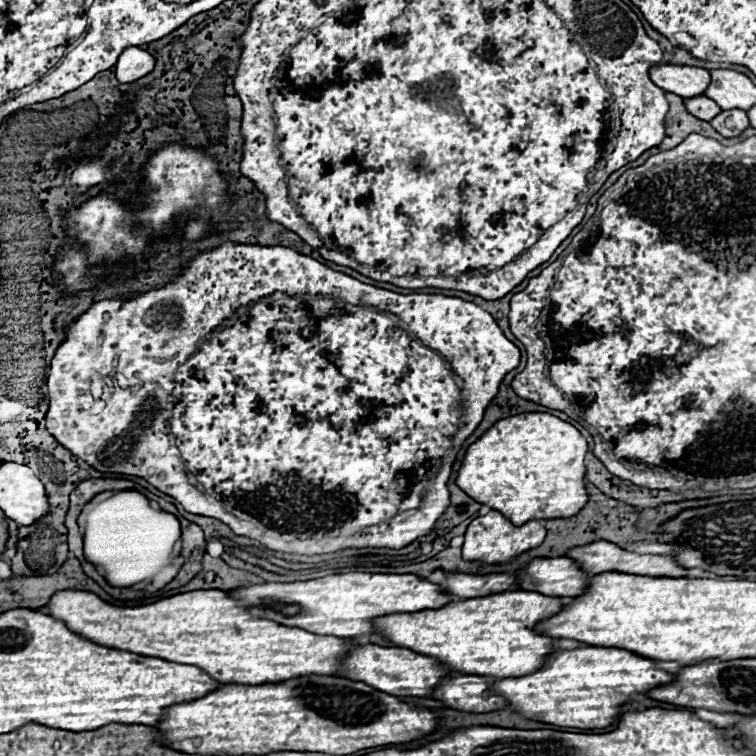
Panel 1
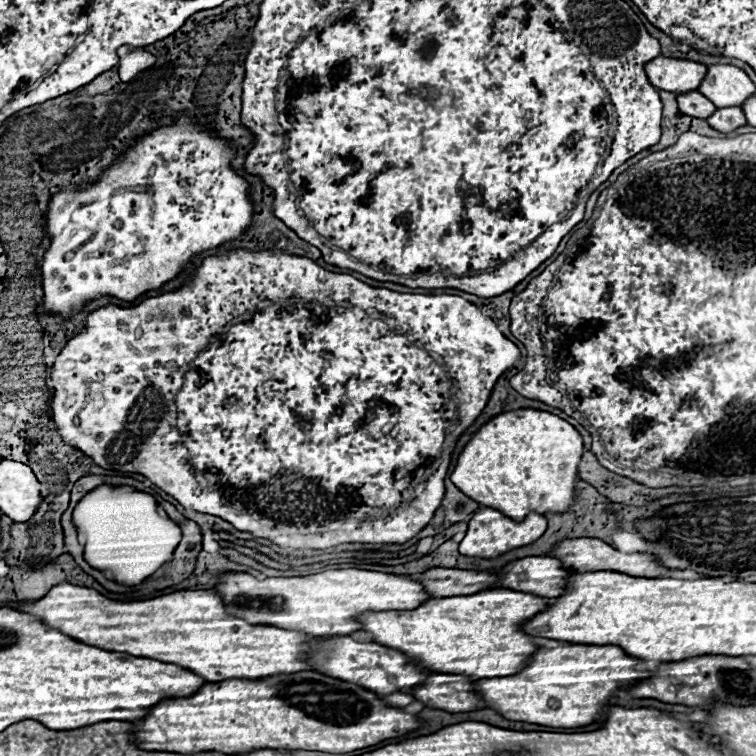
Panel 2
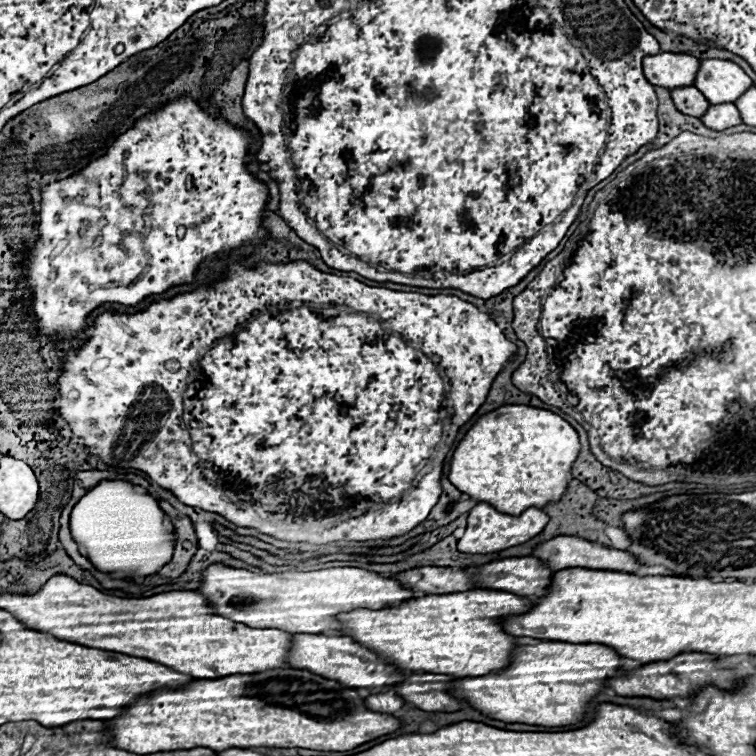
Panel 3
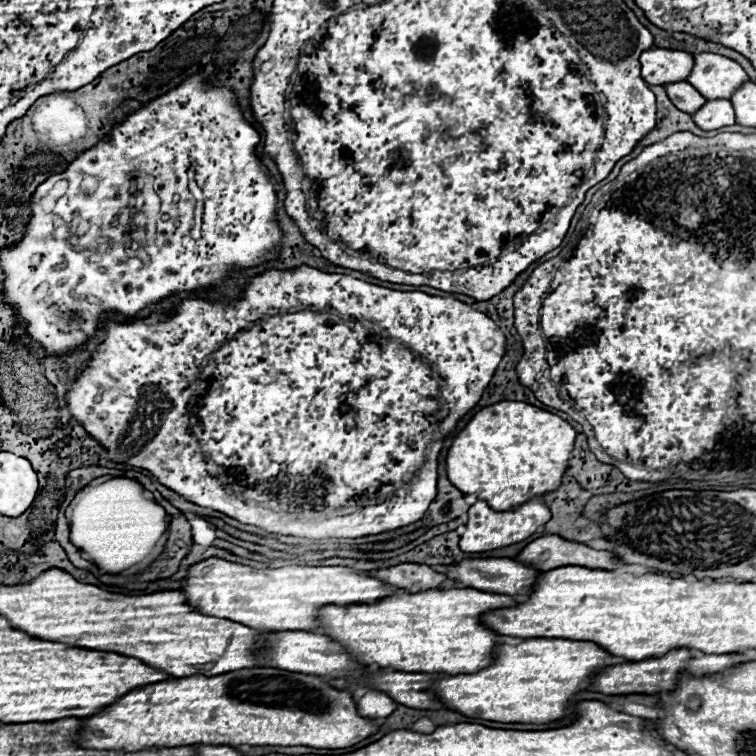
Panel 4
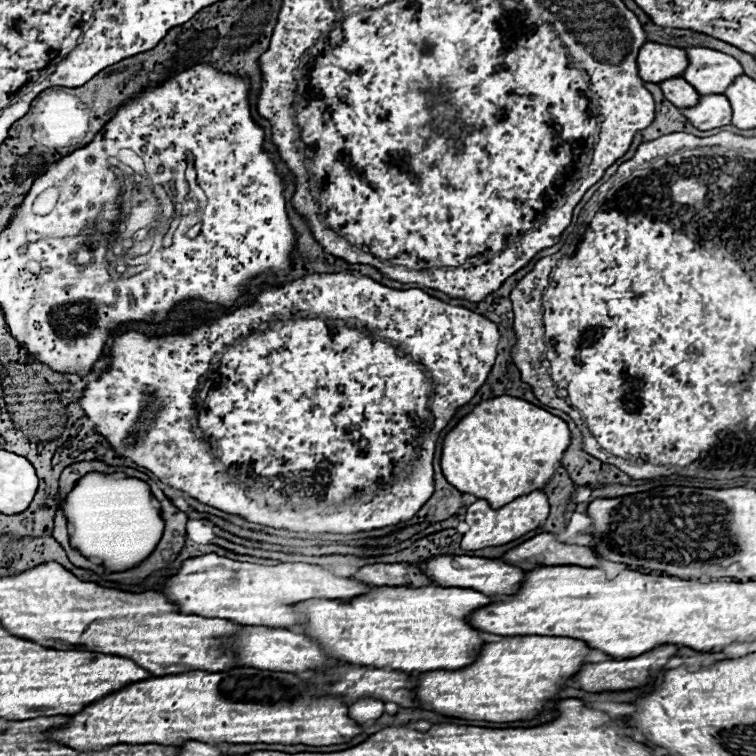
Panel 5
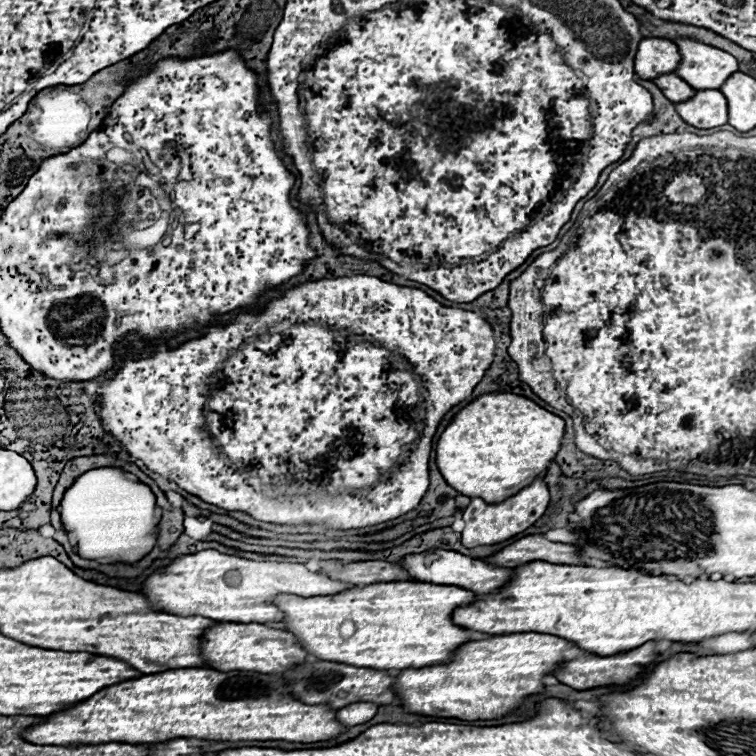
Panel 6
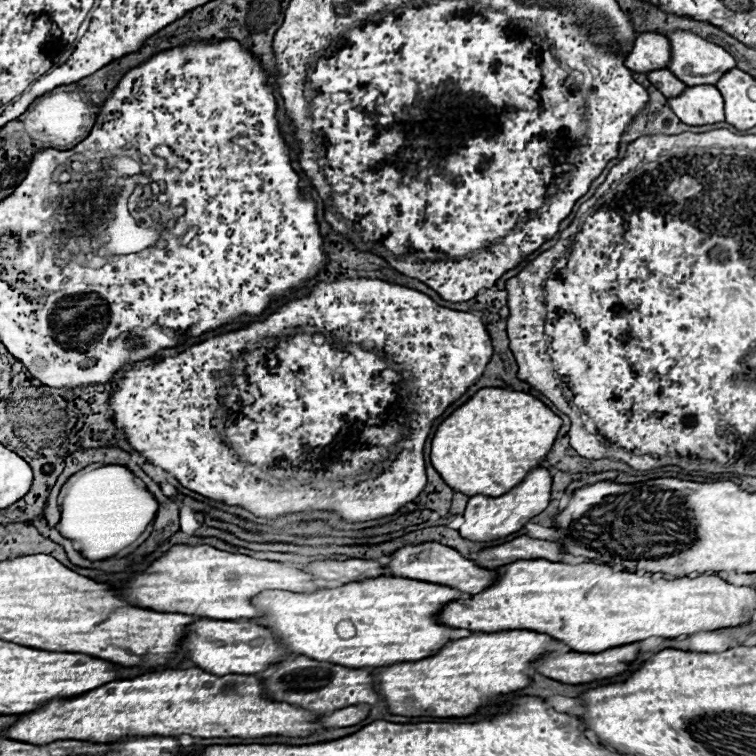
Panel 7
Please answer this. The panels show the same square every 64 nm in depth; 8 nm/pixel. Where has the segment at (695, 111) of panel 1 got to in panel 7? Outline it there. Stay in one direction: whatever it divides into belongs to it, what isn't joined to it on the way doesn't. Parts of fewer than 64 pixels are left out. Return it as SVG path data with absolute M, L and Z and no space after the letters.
M664 68L648 72L648 78L656 88L660 88L664 96L678 96L686 88L684 82L680 82L670 70L664 70Z

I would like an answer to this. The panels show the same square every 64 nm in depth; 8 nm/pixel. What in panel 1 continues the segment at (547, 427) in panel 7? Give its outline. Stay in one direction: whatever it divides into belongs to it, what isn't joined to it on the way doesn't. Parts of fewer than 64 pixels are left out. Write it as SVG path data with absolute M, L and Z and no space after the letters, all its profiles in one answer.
M524 412L498 420L474 444L468 446L456 476L456 484L470 498L502 512L516 526L522 526L524 522L534 518L548 520L556 516L574 516L584 506L584 500L588 500L584 488L586 452L588 444L572 424L546 412Z

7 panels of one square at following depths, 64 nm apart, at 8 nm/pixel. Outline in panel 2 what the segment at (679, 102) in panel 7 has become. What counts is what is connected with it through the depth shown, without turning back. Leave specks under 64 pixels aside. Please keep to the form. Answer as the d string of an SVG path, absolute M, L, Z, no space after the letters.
M728 106L728 108L718 108L708 120L706 120L712 128L716 128L718 132L732 132L740 126L746 124L744 120L744 112L740 106Z

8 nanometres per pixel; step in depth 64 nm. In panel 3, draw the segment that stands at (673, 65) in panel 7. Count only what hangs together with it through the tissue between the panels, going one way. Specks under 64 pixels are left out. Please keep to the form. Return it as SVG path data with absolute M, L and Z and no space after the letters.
M720 58L700 60L694 86L708 98L710 104L734 102L744 88L752 86L750 76L734 62Z

